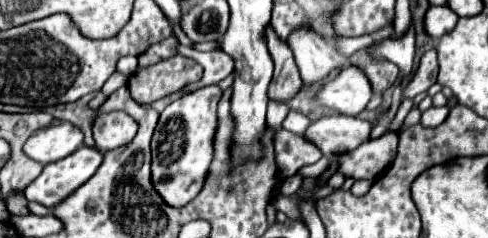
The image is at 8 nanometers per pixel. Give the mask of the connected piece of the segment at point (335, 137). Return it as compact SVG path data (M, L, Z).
M327 116L315 120L307 132L305 138L311 140L325 158L333 158L339 154L345 154L349 150L355 150L363 142L369 140L371 124L355 118L355 116Z

